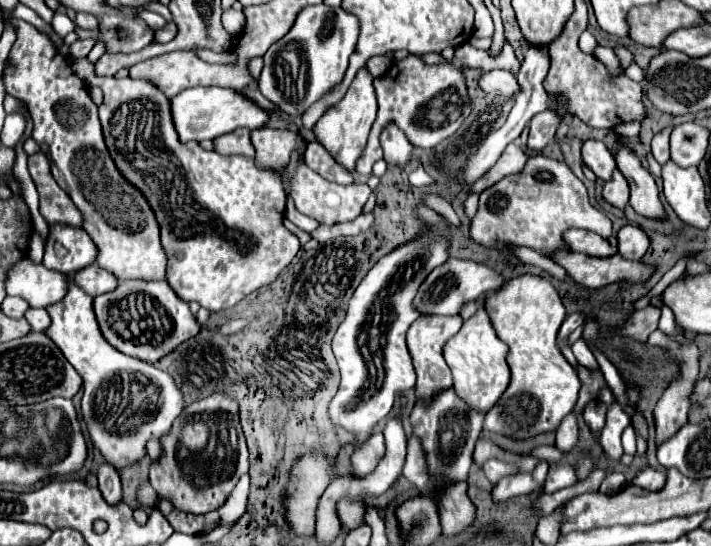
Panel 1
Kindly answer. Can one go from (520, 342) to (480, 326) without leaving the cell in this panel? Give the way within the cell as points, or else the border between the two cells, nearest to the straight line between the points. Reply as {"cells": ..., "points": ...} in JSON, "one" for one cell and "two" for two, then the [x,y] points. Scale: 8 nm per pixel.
{"cells":"two","points":[[483,301],[492,325],[496,330],[496,335],[510,348],[509,368],[511,368],[511,379],[508,388],[503,394]]}

